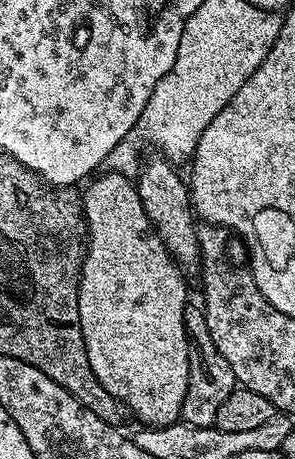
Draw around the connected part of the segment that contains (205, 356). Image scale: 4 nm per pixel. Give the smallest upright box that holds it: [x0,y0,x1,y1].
[181,302,238,428]

